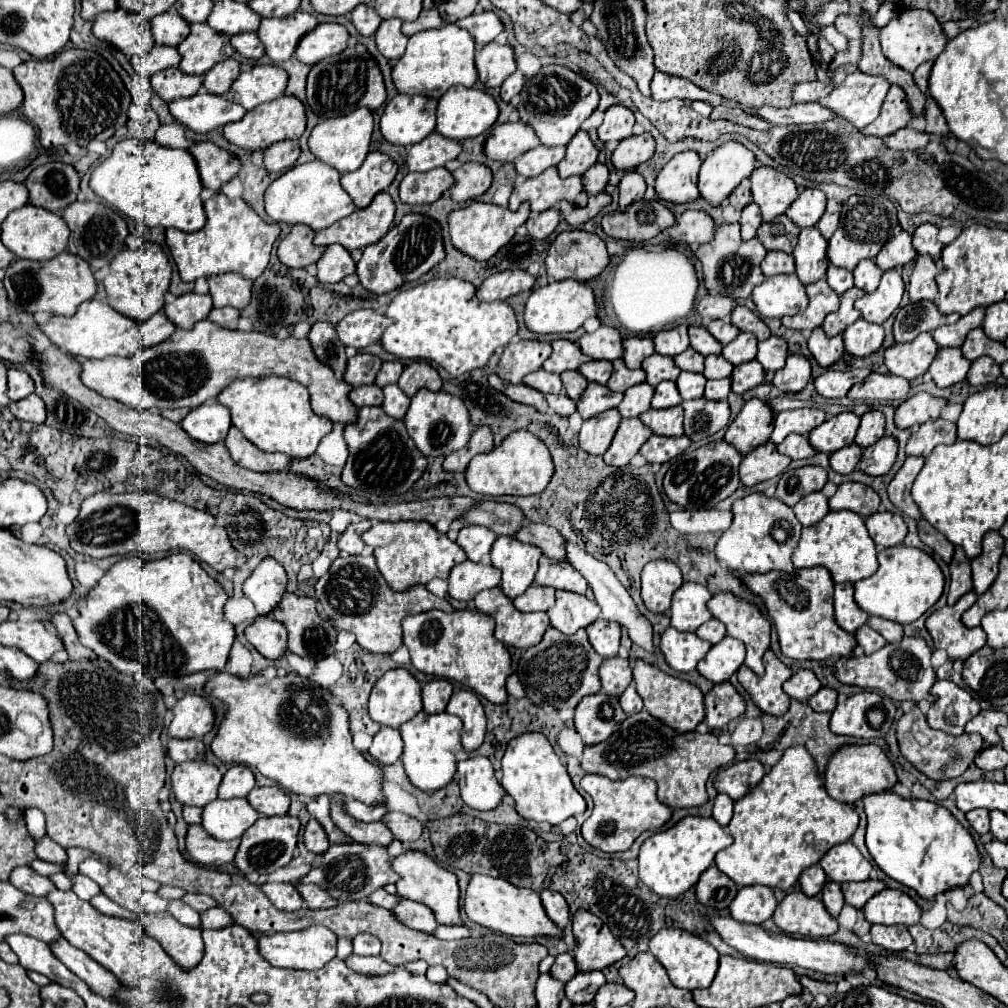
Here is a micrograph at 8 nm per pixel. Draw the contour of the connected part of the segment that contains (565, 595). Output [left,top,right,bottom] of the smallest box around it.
[547,590,601,634]

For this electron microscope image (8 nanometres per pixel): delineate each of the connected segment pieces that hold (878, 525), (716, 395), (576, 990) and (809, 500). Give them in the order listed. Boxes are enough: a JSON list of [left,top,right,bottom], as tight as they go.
[[867,512,907,546],[705,378,731,400],[565,972,605,1004],[793,492,829,526]]

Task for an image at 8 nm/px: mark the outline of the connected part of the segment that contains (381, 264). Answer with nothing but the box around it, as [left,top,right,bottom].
[357,214,445,294]

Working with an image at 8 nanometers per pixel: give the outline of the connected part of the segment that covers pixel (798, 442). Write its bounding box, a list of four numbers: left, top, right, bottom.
[777,434,815,460]

